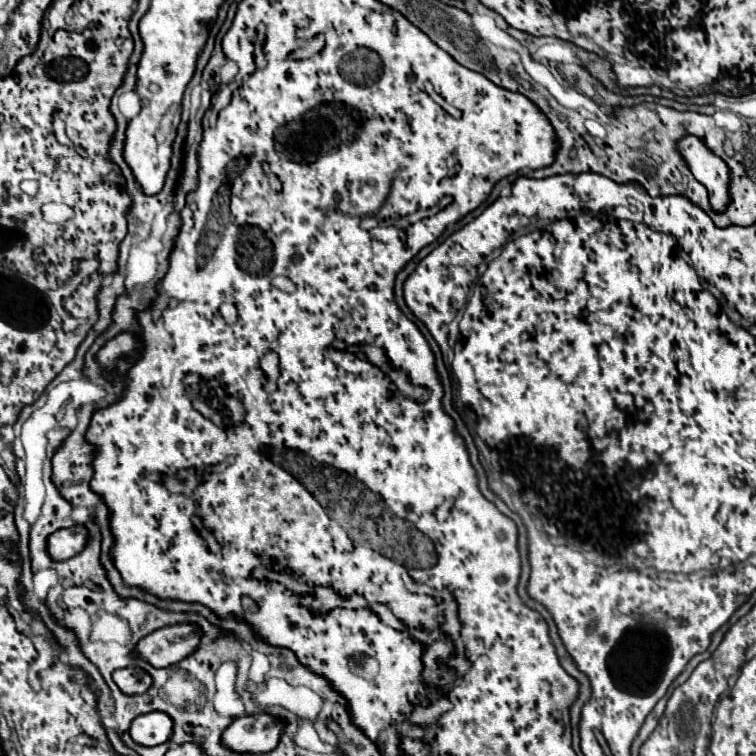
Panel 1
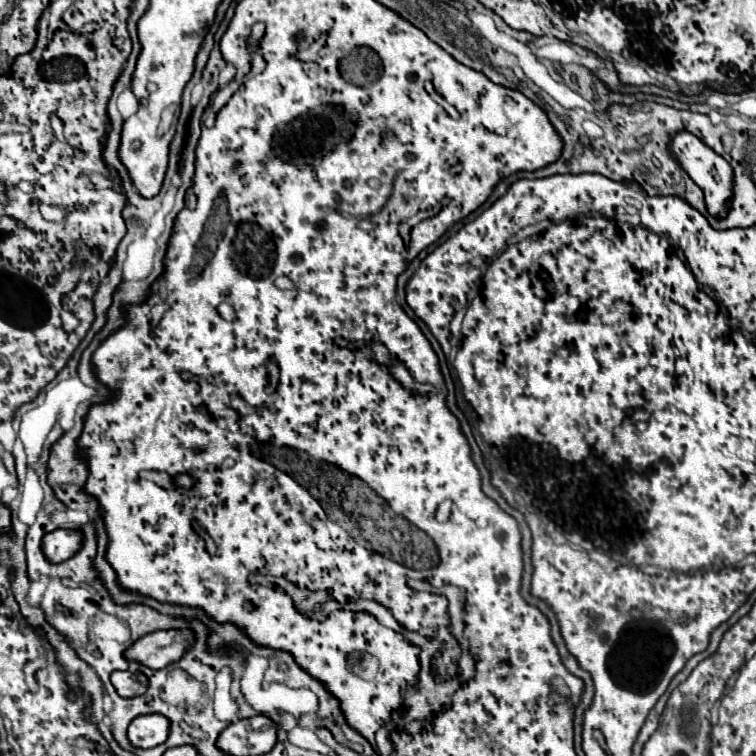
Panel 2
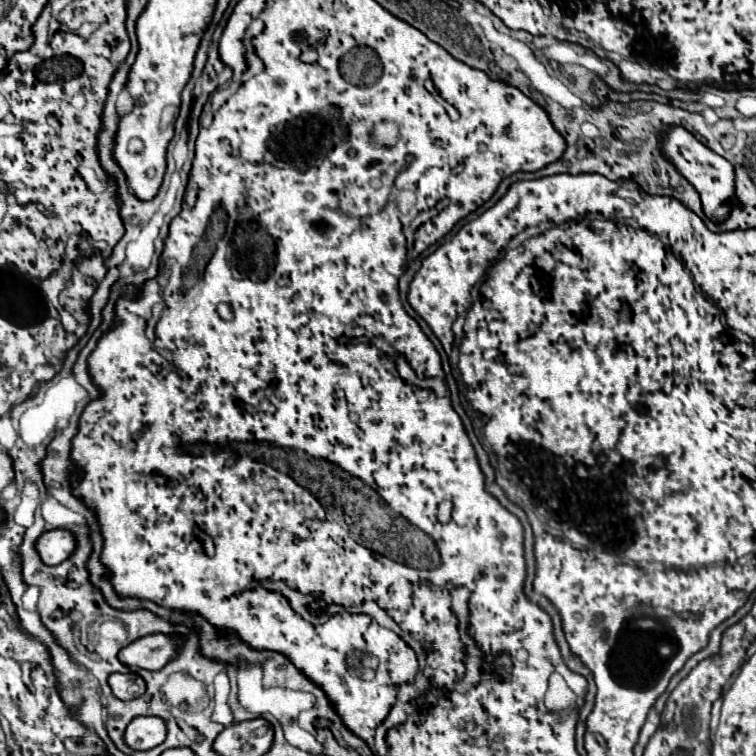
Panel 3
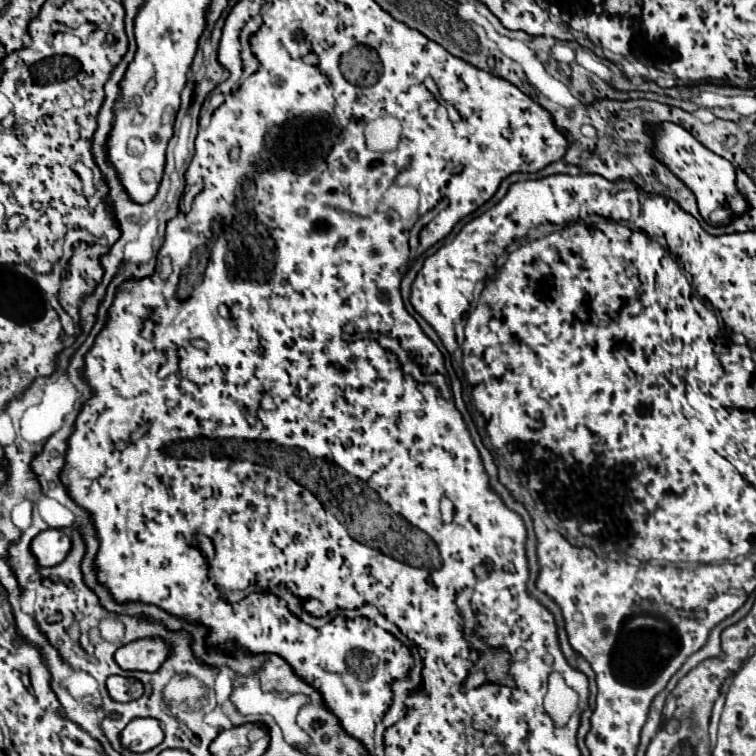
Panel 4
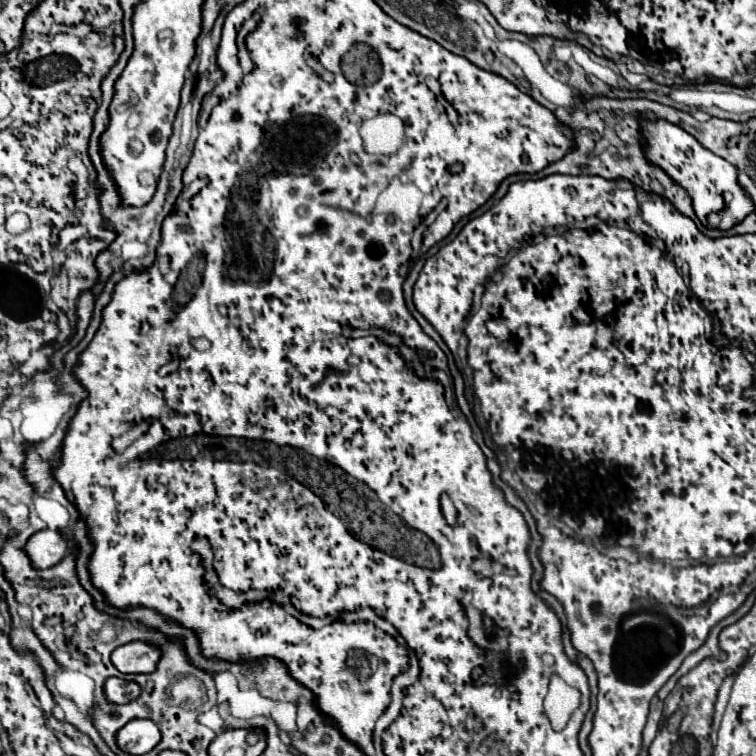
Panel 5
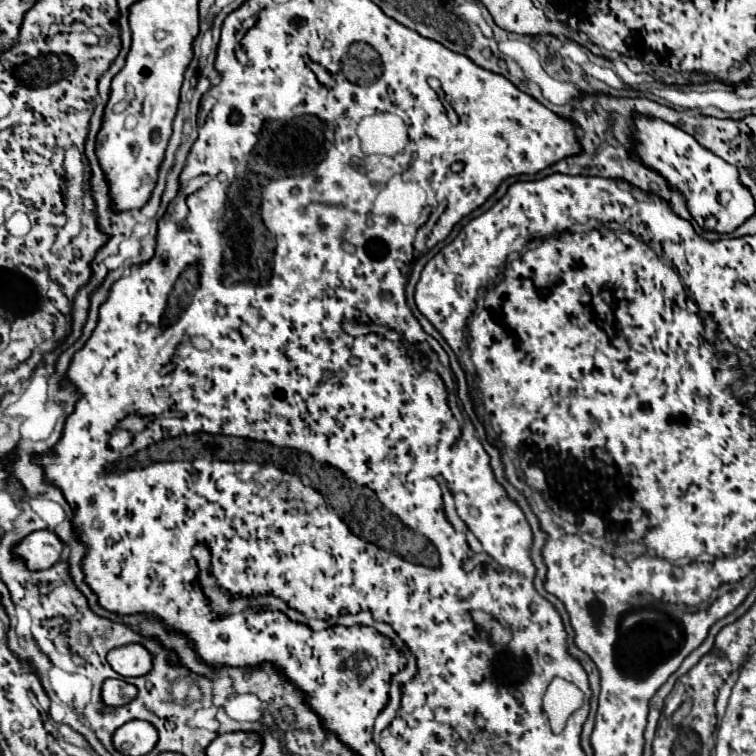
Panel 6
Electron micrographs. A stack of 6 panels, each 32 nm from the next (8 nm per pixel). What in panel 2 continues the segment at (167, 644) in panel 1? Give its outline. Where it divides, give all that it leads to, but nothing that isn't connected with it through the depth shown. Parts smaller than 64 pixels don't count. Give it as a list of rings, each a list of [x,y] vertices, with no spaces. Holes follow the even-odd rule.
[[[190,628],[160,630],[142,636],[138,642],[134,642],[126,650],[126,658],[130,662],[140,662],[146,664],[148,668],[160,670],[180,660],[180,656],[184,656],[184,652],[188,652],[192,644],[194,644],[194,634]]]

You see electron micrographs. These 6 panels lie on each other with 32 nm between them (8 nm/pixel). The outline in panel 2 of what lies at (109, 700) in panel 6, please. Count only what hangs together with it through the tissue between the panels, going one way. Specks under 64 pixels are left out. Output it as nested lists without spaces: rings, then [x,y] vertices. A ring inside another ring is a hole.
[[[118,670],[118,672],[112,672],[110,678],[112,678],[112,684],[116,686],[118,694],[124,698],[140,696],[148,688],[148,678],[138,670],[134,674],[130,674],[130,670]]]

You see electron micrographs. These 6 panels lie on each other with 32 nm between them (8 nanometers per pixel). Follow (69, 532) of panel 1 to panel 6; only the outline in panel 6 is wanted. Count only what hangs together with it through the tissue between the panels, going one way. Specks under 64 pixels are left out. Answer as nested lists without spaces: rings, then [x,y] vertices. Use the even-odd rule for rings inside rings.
[[[52,530],[32,532],[16,546],[16,552],[26,560],[30,570],[44,570],[54,566],[62,556],[64,544]]]

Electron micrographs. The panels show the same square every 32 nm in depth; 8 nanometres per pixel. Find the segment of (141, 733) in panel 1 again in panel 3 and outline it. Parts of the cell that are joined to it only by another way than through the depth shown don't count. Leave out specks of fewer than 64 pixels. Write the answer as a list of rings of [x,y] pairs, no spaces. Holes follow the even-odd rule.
[[[138,716],[126,728],[126,744],[134,750],[150,750],[164,742],[166,724],[158,716]]]

